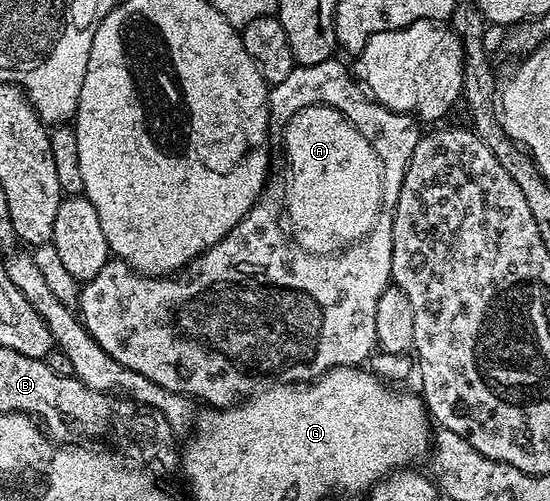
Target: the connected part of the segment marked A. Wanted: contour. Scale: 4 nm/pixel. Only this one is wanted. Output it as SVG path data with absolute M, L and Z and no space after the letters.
M333 57L313 67L297 65L286 81L275 84L269 90L271 122L284 123L284 159L288 162L288 172L284 175L282 185L261 192L256 203L242 221L234 225L230 233L226 233L226 237L167 277L142 275L121 259L112 257L106 265L102 265L94 278L81 286L78 314L84 328L103 351L110 353L110 357L117 359L126 369L142 373L142 377L154 381L162 389L177 391L189 397L197 395L208 402L205 404L209 408L223 409L239 404L242 397L249 394L248 375L273 375L276 381L307 385L334 367L360 367L367 364L364 362L371 357L372 351L377 350L375 318L378 317L378 297L382 297L392 277L392 212L396 209L404 174L414 153L414 145L418 145L420 140L422 127L411 114L397 113L369 97L357 76L351 71L352 76L347 65L338 60Z

